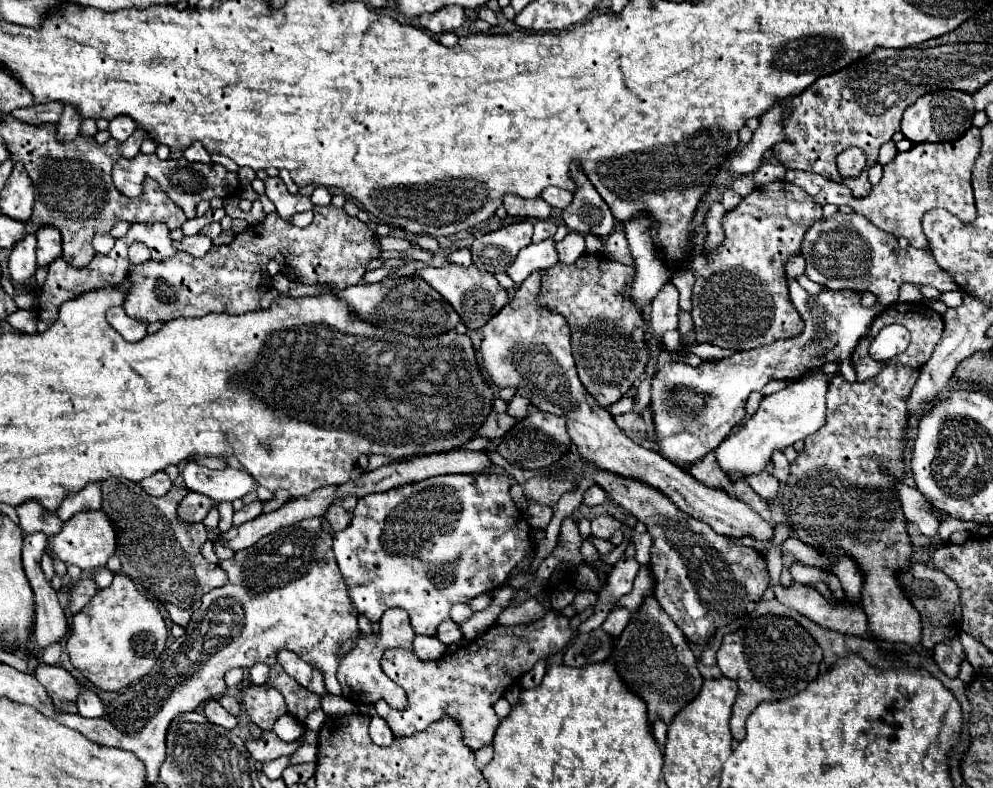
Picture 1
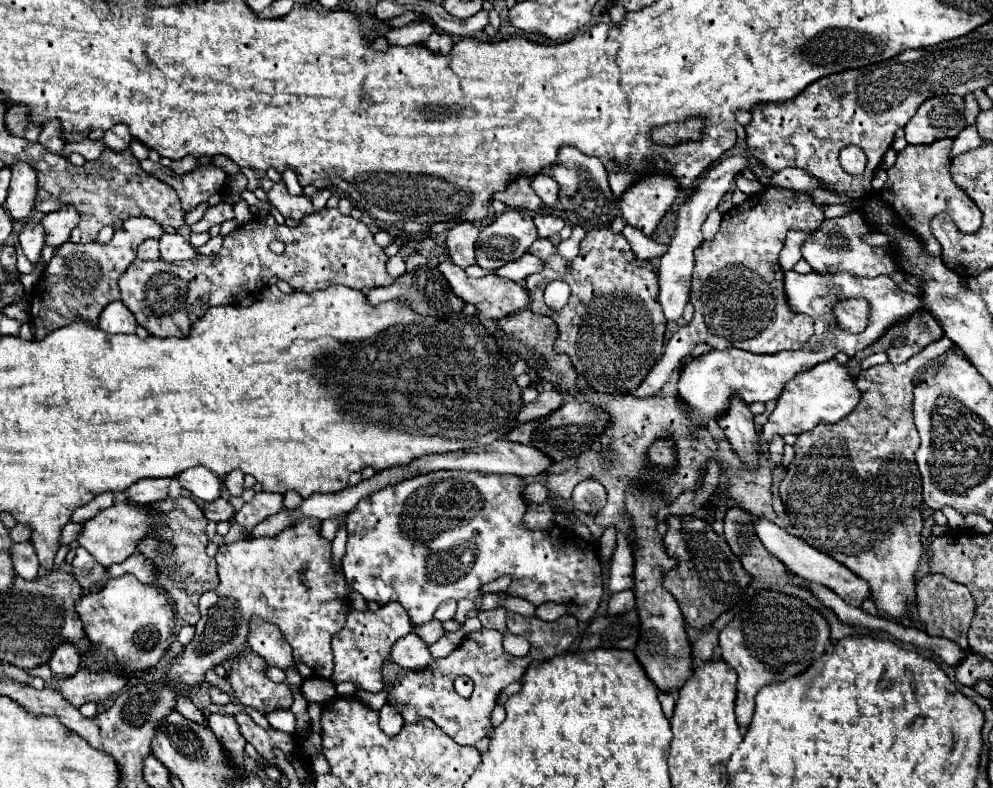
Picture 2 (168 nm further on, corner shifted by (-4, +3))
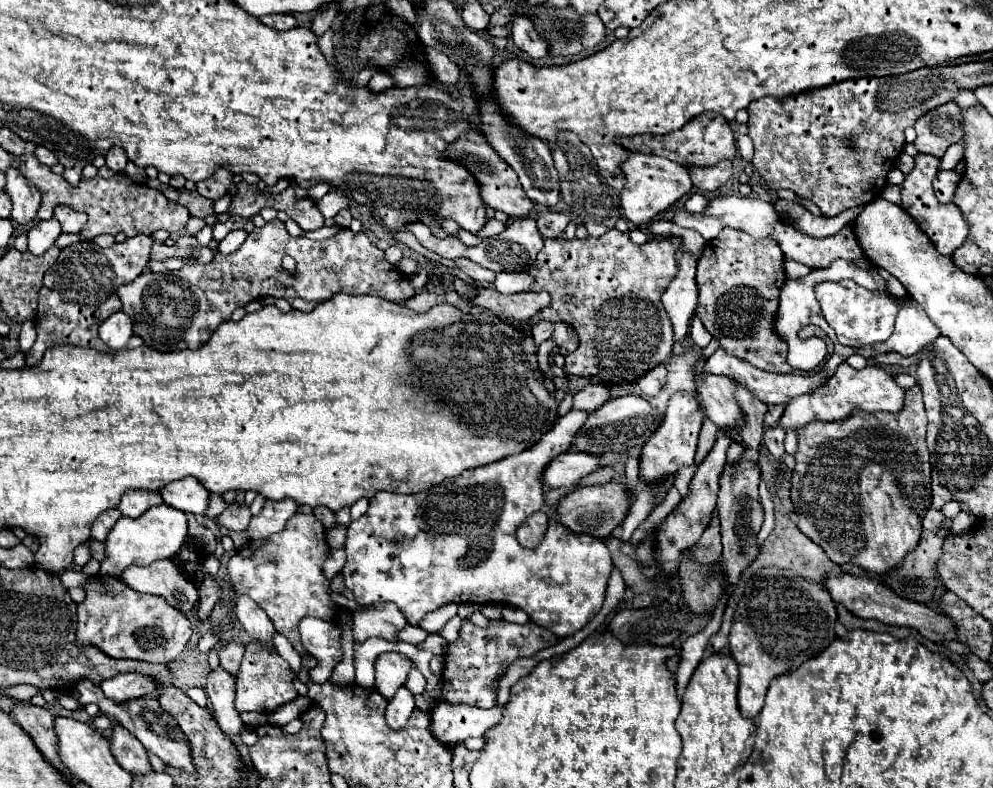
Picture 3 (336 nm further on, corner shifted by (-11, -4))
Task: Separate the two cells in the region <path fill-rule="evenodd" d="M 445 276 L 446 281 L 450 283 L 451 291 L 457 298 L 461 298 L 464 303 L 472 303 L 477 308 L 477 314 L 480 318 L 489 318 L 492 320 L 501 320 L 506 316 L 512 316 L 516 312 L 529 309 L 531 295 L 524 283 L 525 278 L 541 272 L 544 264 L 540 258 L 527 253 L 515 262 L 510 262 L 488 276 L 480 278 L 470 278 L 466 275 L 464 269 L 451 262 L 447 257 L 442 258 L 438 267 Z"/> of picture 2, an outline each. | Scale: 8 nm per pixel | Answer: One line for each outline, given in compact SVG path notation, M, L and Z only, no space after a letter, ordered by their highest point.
M527 253L520 257L515 262L510 262L494 271L494 273L501 278L507 278L508 280L523 283L525 278L541 272L544 269L544 264L540 258L533 254Z
M447 257L442 258L438 267L445 276L446 281L450 283L451 291L457 298L461 298L464 303L472 303L477 308L477 314L480 318L489 318L492 320L501 320L506 316L512 316L516 312L529 309L531 295L526 289L525 283L514 282L507 278L501 278L494 272L488 276L480 278L470 278L466 275L464 269L451 262Z

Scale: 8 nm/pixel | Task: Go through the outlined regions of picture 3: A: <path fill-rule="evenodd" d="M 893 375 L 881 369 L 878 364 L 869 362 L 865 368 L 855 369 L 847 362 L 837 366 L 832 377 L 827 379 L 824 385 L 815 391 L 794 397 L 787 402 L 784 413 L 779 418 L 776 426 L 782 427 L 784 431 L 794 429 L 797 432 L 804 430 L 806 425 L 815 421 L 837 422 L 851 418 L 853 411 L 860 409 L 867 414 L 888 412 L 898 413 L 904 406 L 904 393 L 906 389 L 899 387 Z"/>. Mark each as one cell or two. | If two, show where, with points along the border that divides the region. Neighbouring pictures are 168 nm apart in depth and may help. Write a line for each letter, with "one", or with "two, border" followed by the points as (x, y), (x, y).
A: one

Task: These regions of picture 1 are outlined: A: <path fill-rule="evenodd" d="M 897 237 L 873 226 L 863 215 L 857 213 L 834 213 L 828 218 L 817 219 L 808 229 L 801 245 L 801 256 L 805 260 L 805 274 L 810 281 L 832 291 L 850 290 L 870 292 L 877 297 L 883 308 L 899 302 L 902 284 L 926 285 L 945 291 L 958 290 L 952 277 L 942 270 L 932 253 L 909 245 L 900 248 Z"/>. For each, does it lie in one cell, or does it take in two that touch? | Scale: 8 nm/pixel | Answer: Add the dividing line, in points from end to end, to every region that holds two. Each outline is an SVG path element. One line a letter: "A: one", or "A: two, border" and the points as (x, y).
A: one

